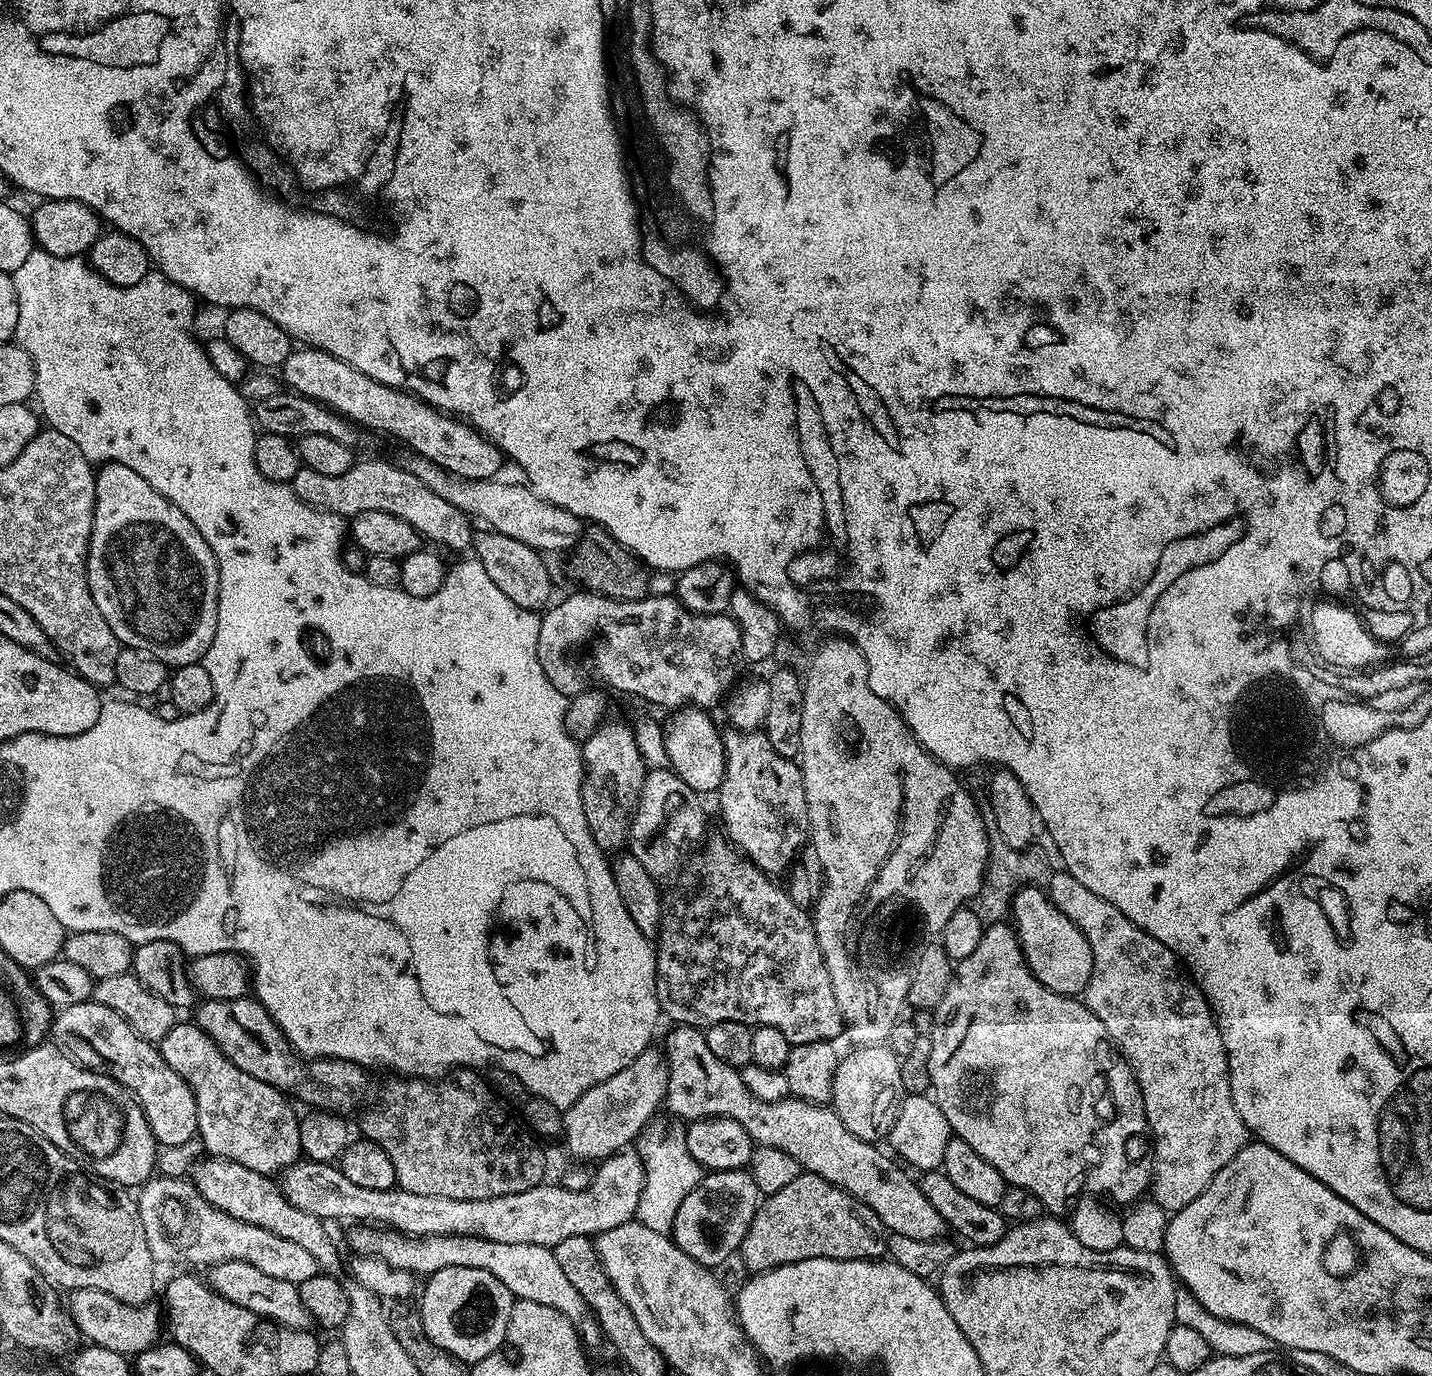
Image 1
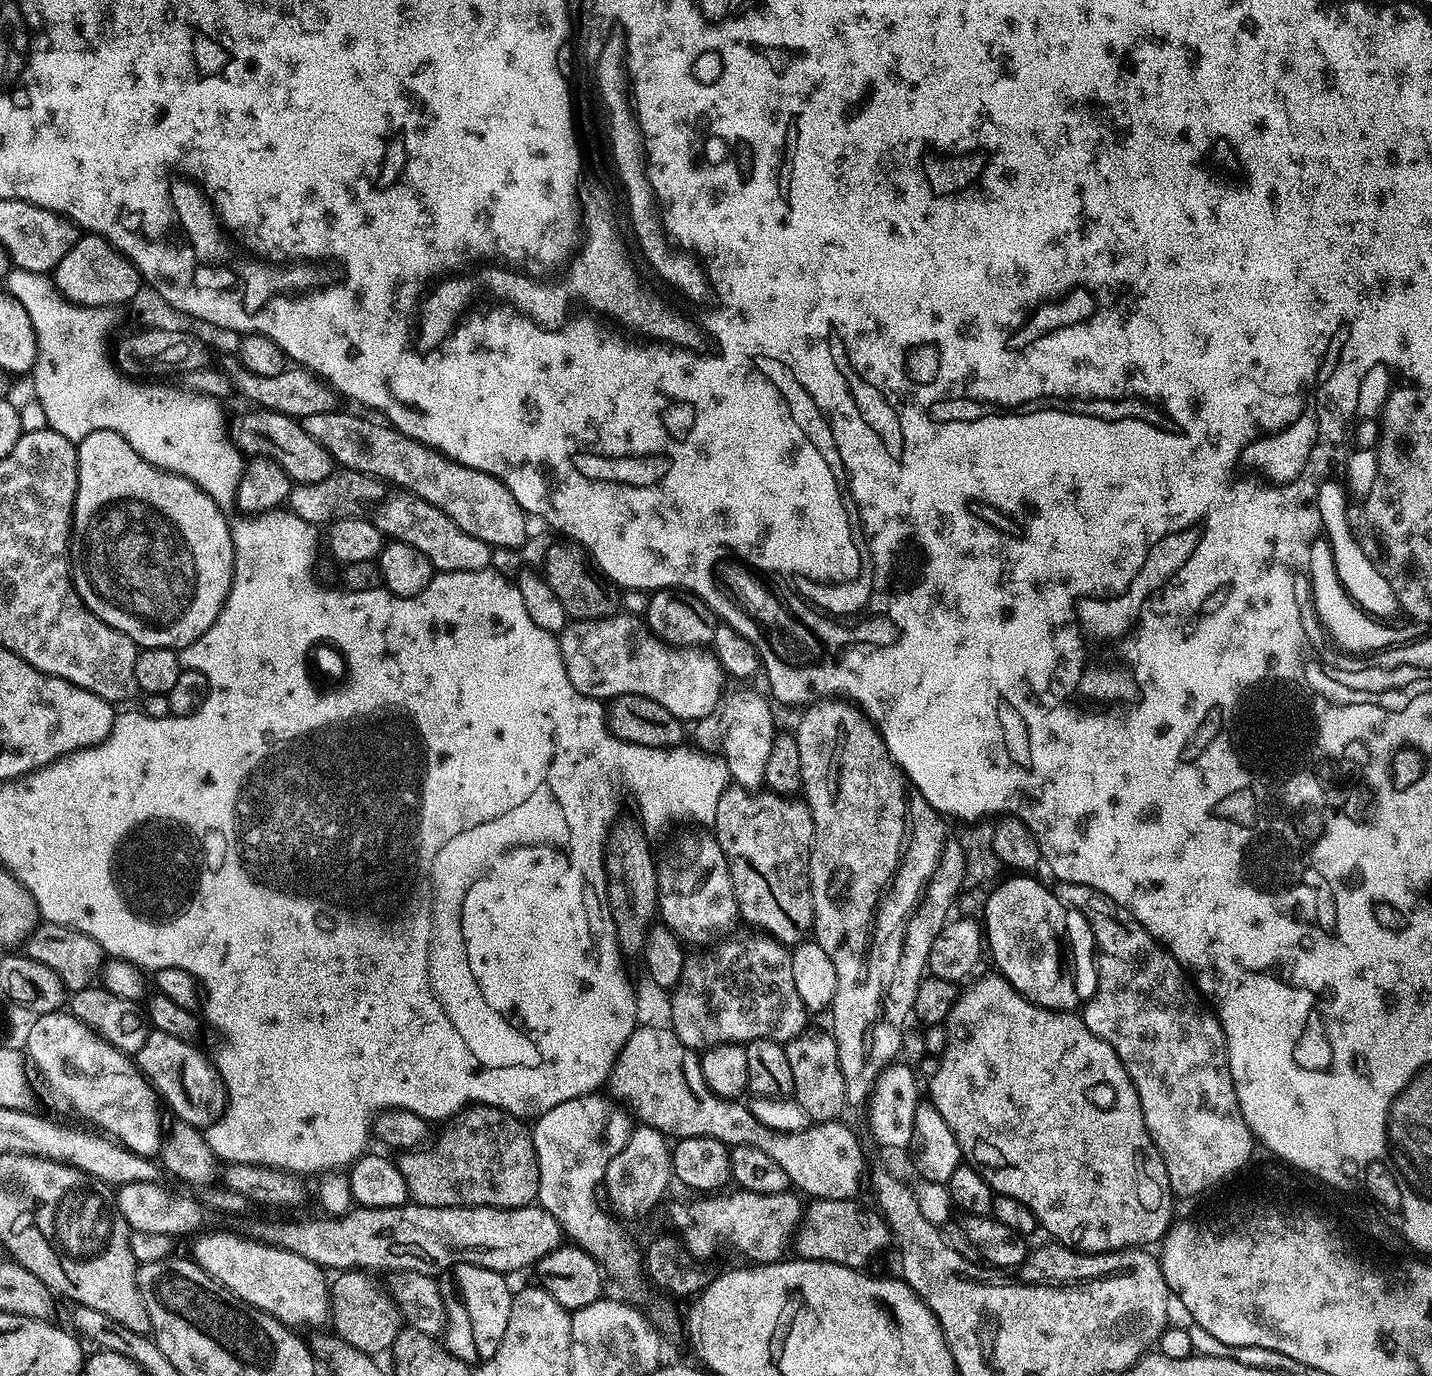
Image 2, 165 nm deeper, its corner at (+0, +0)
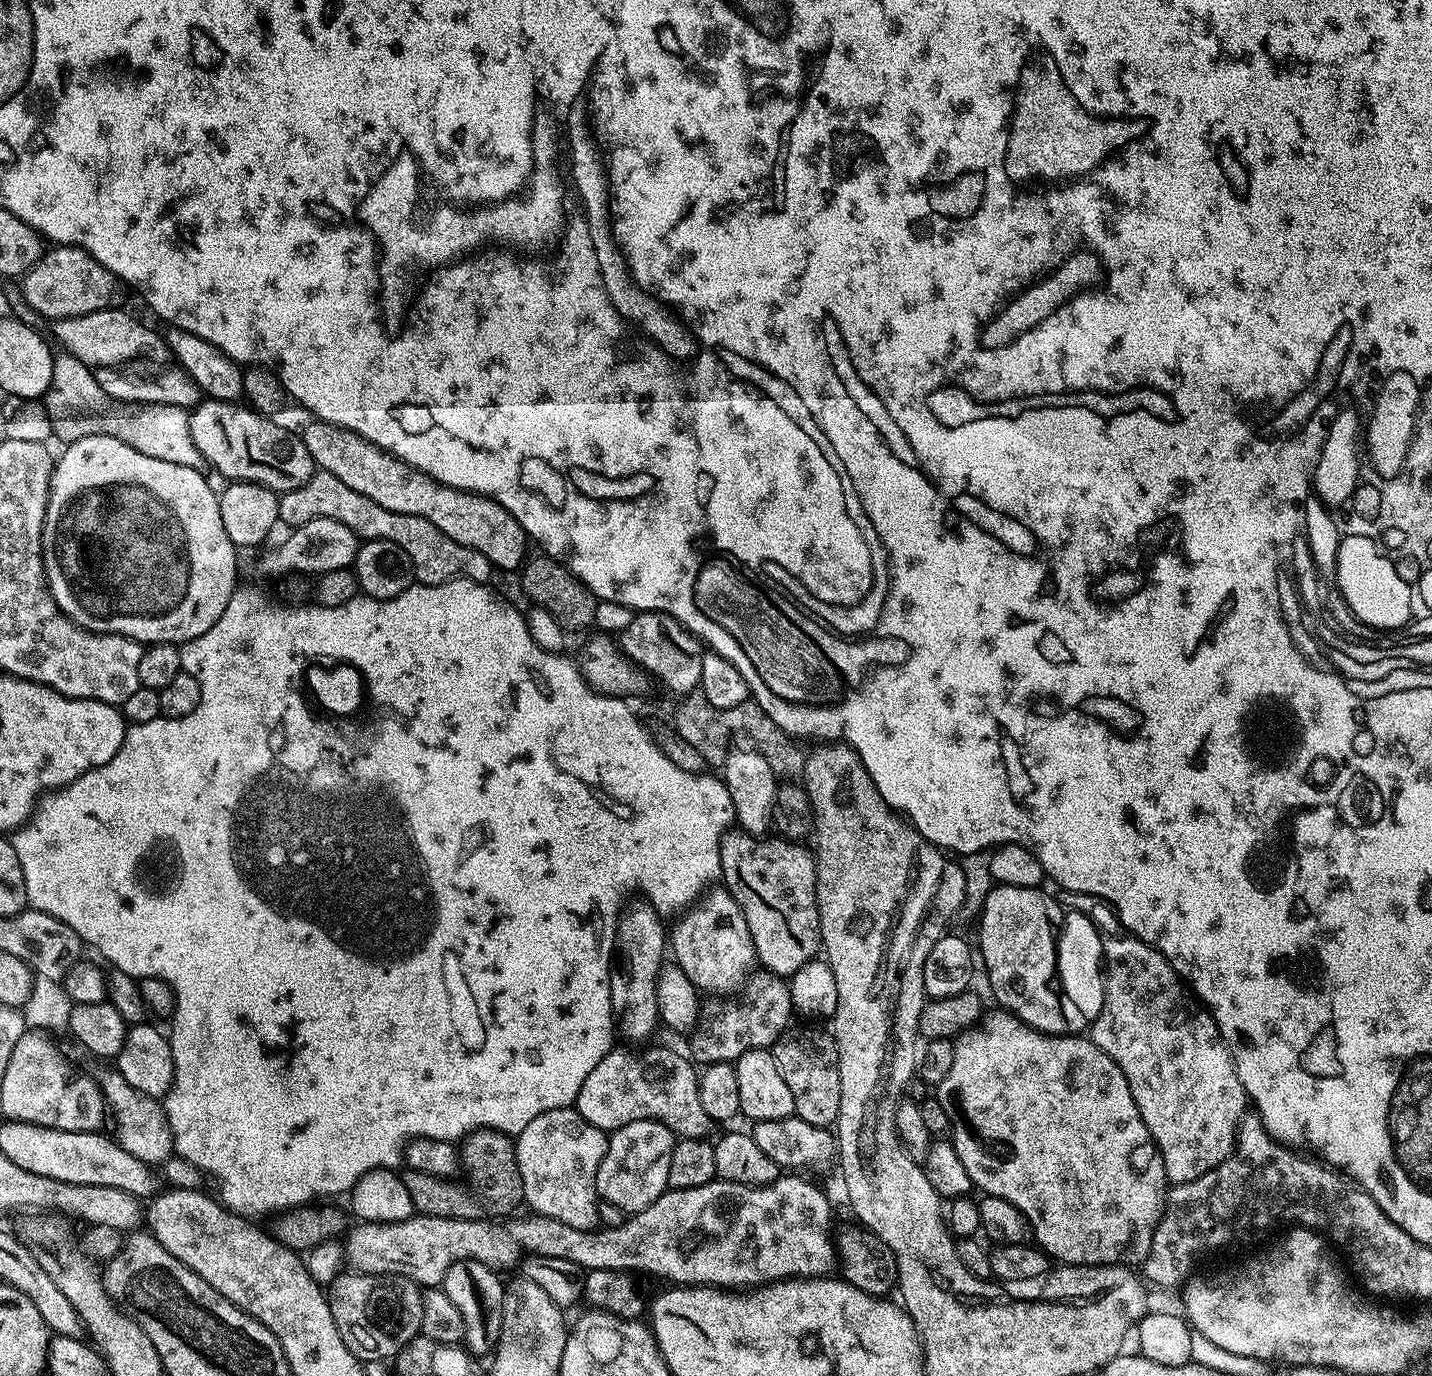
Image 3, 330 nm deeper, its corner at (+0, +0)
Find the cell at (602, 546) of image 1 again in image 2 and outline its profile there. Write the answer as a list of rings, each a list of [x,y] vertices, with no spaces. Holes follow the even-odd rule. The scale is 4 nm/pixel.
[[[567,538],[559,542],[561,544],[552,544],[545,550],[542,575],[550,590],[554,590],[558,602],[562,602],[565,613],[572,620],[601,620],[617,615],[622,608],[622,596],[617,585],[594,571],[590,557],[581,544]]]

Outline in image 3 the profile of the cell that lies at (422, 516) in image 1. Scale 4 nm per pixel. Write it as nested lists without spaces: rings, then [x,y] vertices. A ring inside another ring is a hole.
[[[317,471],[306,482],[306,486],[298,486],[298,490],[290,490],[280,496],[281,525],[288,524],[289,529],[302,526],[314,518],[334,518],[334,522],[342,522],[342,526],[350,526],[356,535],[364,540],[389,540],[394,546],[402,546],[412,563],[412,575],[418,584],[445,584],[447,580],[463,578],[479,584],[488,584],[494,575],[492,563],[486,554],[478,554],[478,550],[470,550],[470,546],[458,546],[454,538],[446,538],[438,526],[426,522],[426,518],[414,518],[414,514],[394,514],[386,510],[386,506],[378,506],[378,502],[370,502],[366,494],[358,494],[358,490],[350,490],[346,482],[334,478],[334,474]]]

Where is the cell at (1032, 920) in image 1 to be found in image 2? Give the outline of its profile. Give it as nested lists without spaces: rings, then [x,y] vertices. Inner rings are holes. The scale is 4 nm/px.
[[[1016,874],[1011,877],[1013,880],[1001,879],[991,889],[993,892],[987,893],[982,904],[986,948],[992,951],[995,971],[1031,1004],[1055,1012],[1071,1012],[1081,1007],[1082,999],[1075,990],[1071,967],[1066,963],[1066,909],[1055,891],[1034,877]]]

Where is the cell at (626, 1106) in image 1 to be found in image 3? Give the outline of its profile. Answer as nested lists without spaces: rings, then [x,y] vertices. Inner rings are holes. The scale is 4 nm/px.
[[[575,1107],[559,1108],[558,1110],[546,1110],[546,1114],[538,1114],[538,1118],[534,1118],[534,1122],[530,1122],[530,1126],[526,1126],[526,1130],[522,1130],[520,1135],[515,1137],[516,1157],[518,1158],[518,1174],[522,1174],[522,1190],[524,1191],[523,1203],[529,1204],[531,1211],[538,1216],[549,1216],[558,1222],[566,1222],[566,1226],[574,1226],[578,1230],[592,1230],[600,1224],[600,1215],[598,1214],[598,1197],[596,1194],[596,1175],[598,1174],[598,1166],[602,1162],[602,1158],[608,1149],[608,1136],[598,1126],[590,1126],[590,1122],[586,1122],[586,1118],[582,1118],[582,1114],[578,1114]]]

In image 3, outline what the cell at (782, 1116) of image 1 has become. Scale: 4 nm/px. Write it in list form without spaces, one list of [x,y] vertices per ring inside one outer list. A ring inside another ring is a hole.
[[[652,1048],[641,1056],[619,1050],[608,1052],[586,1074],[574,1105],[576,1112],[606,1134],[635,1120],[662,1120],[677,1137],[703,1137],[710,1121],[702,1102],[698,1102],[697,1069],[692,1069],[693,1061],[685,1056],[679,1056],[672,1048]]]

